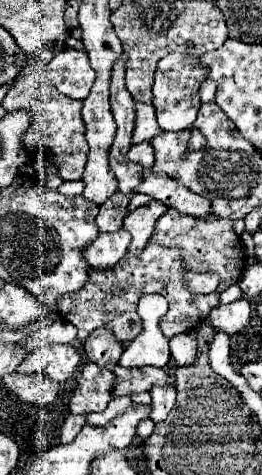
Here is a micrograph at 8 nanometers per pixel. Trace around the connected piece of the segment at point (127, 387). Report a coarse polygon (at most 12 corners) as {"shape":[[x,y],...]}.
{"shape":[[117,366],[113,396],[165,386],[161,368]]}

